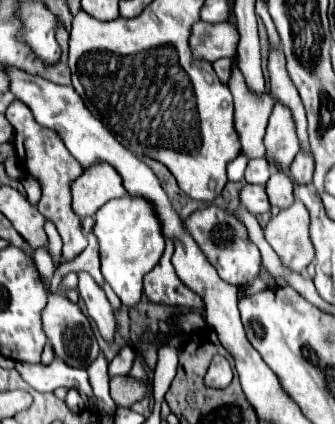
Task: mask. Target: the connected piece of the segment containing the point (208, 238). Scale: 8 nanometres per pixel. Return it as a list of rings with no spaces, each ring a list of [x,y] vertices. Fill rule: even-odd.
[[[206,206],[202,210],[196,210],[192,216],[188,216],[184,220],[184,228],[196,240],[196,244],[206,254],[208,262],[218,270],[224,282],[238,286],[252,282],[258,276],[260,250],[256,248],[256,244],[248,240],[248,232],[234,212],[218,206]]]

